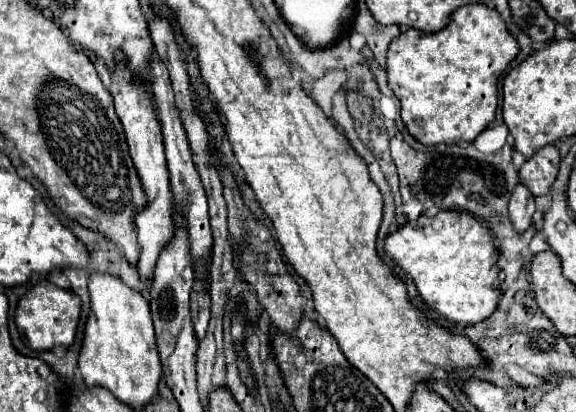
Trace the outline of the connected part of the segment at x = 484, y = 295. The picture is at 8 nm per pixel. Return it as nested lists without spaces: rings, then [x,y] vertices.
[[[469,213],[421,215],[387,237],[385,255],[413,279],[421,299],[449,321],[479,323],[497,309],[501,295],[497,249],[487,223]]]

